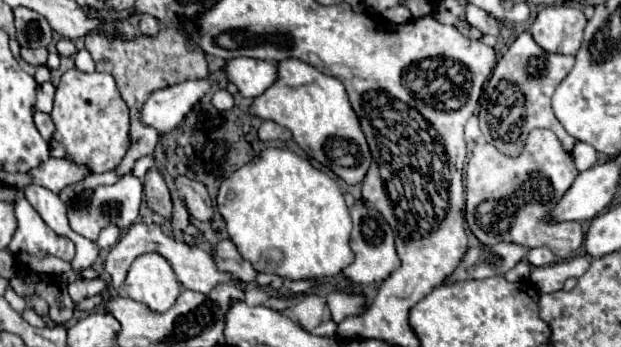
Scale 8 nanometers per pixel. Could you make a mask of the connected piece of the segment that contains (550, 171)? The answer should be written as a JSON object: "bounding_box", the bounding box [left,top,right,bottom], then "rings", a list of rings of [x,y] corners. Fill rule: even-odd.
{"bounding_box":[466,129,584,259],"rings":[[[534,129],[524,145],[524,151],[518,157],[506,157],[498,153],[498,149],[490,143],[476,145],[472,157],[466,165],[466,223],[470,231],[484,245],[496,243],[516,243],[528,249],[532,247],[548,247],[558,259],[568,259],[582,245],[584,233],[578,221],[548,221],[548,213],[558,205],[560,197],[572,187],[572,181],[578,177],[578,169],[574,167],[572,157],[562,149],[558,137],[548,129]]]}

